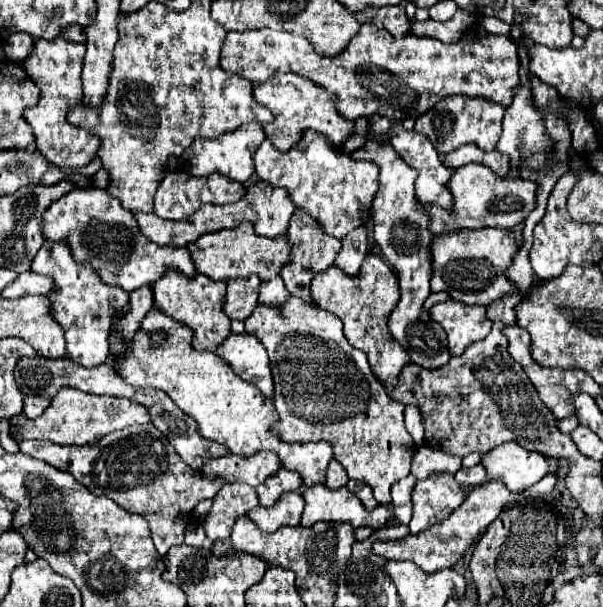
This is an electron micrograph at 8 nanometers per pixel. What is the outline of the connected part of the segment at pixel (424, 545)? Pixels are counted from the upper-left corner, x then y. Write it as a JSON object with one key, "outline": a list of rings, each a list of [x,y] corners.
{"outline":[[[485,482],[481,486],[475,486],[465,498],[465,502],[459,508],[455,508],[455,512],[451,512],[449,518],[445,518],[443,522],[433,524],[431,528],[419,534],[409,534],[399,542],[391,542],[391,544],[379,542],[377,550],[387,554],[387,558],[393,560],[411,560],[423,572],[437,572],[443,568],[451,568],[465,554],[465,550],[475,542],[475,538],[483,534],[483,530],[501,514],[501,510],[507,506],[509,500],[511,500],[511,492],[503,482]]]}

